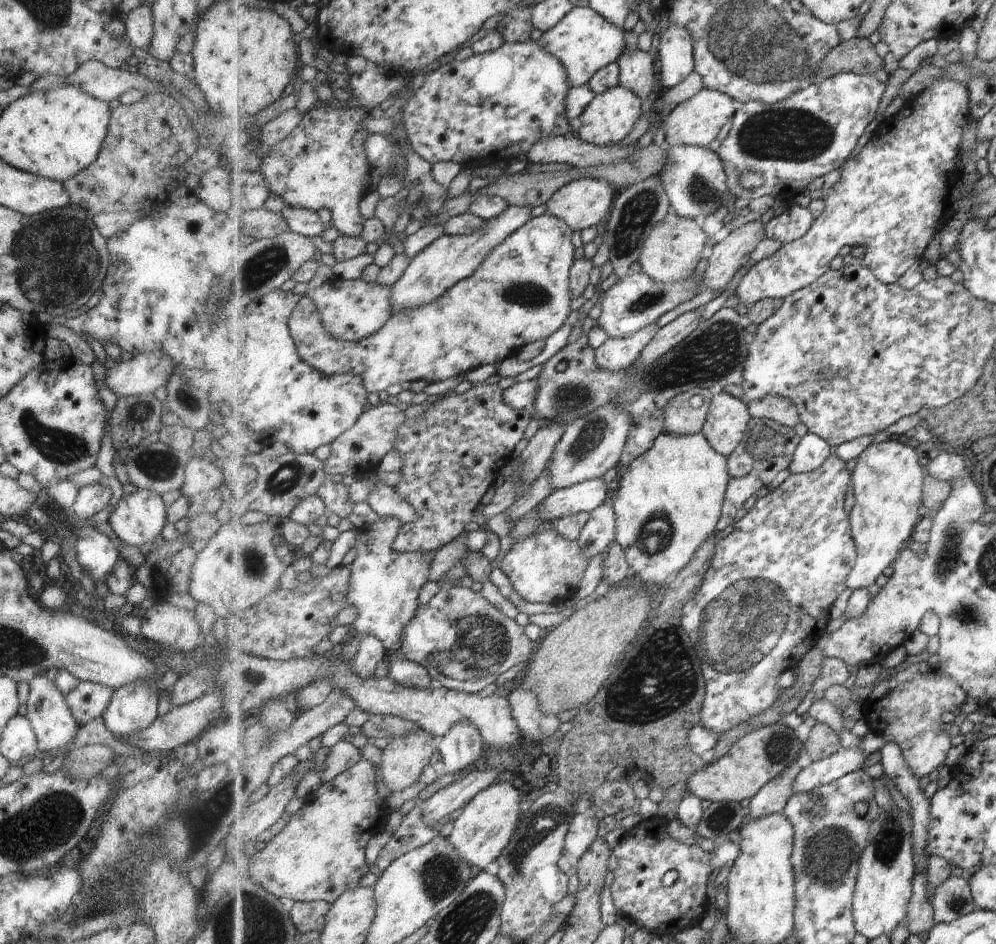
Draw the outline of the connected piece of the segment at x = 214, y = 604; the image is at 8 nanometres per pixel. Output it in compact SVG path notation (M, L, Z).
M222 516L220 528L197 554L189 576L187 596L197 604L211 607L214 618L225 618L235 612L246 613L280 589L279 578L287 566L275 552L279 539L279 527L271 522L247 526L239 520Z

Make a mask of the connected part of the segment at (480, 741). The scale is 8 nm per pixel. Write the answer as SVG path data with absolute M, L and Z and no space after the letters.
M469 721L458 722L453 730L441 737L437 750L447 774L455 774L473 766L483 754L484 738L481 731Z

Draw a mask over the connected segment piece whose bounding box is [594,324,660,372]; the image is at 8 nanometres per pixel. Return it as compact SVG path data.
M653 324L633 336L610 338L601 348L594 350L595 360L607 372L627 371L641 358L643 349L658 336L659 330L659 326Z

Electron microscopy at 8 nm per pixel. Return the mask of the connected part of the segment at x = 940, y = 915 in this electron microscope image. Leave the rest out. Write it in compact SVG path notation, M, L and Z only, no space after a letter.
M951 875L940 887L935 887L932 892L932 906L936 924L952 923L962 916L980 908L974 899L970 881L961 875Z

